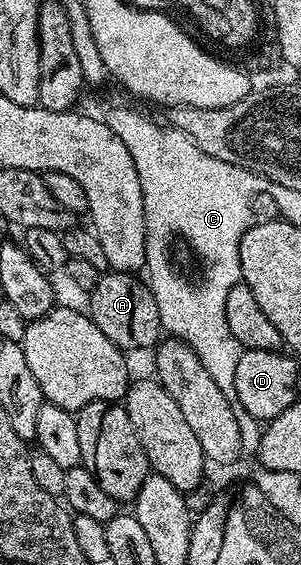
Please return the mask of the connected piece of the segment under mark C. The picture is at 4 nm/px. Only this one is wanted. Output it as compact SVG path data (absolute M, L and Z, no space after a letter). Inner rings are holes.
M114 107L107 115L104 122L124 146L128 153L132 153L132 161L136 161L136 173L140 173L140 189L144 193L144 213L146 214L146 266L145 274L150 274L148 286L152 297L156 297L156 309L160 309L160 321L162 330L167 336L184 341L196 353L200 359L200 365L208 369L212 381L224 393L228 405L232 405L232 414L236 416L236 425L240 429L240 441L242 453L246 457L257 456L258 446L262 440L262 427L259 420L254 419L240 405L240 397L236 397L236 365L243 353L243 346L236 337L232 337L232 329L228 329L228 321L224 317L224 305L228 299L228 293L234 288L235 283L242 282L242 270L240 269L240 241L244 233L254 223L252 213L252 201L254 194L260 189L259 176L254 175L248 169L228 165L228 161L220 161L216 157L208 157L184 133L175 131L169 125L157 127L150 119L129 111L126 107ZM179 235L186 239L186 243L198 254L202 262L203 279L199 283L189 283L180 272L174 268L170 260L170 242Z

